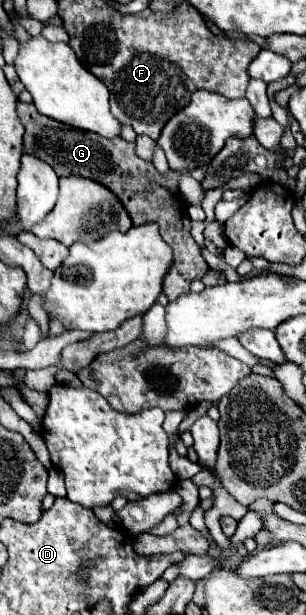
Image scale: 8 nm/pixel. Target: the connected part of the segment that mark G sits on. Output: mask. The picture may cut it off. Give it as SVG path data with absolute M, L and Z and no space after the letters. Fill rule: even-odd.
M19 102L17 114L25 126L23 150L27 154L33 154L33 156L45 160L49 166L53 166L57 176L75 174L75 176L85 176L85 178L91 178L91 180L107 186L123 202L123 206L129 212L135 226L137 224L141 226L147 222L155 222L159 226L163 240L171 246L173 256L175 256L175 262L163 280L163 294L169 298L169 302L187 294L189 284L207 274L209 266L203 260L197 242L189 234L191 218L189 218L187 208L179 194L179 176L187 174L187 170L183 170L183 172L169 170L169 174L165 178L165 176L157 174L153 162L141 160L135 154L133 142L125 142L121 136L109 140L109 138L101 138L99 134L93 134L93 132L65 126L57 120L51 120L51 118L39 114L33 104Z

